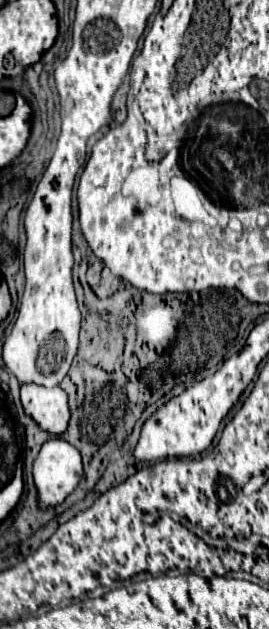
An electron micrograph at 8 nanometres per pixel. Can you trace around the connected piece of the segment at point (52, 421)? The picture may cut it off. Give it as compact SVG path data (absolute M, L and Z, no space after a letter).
M28 384L20 390L20 400L24 412L44 430L54 436L62 436L68 428L70 412L68 398L60 386L46 388Z

